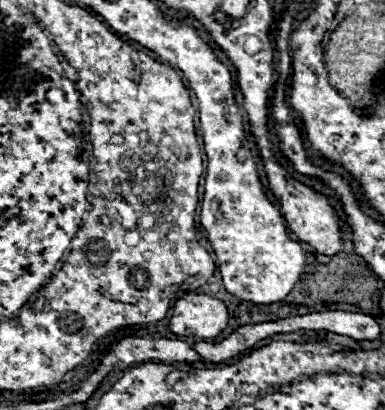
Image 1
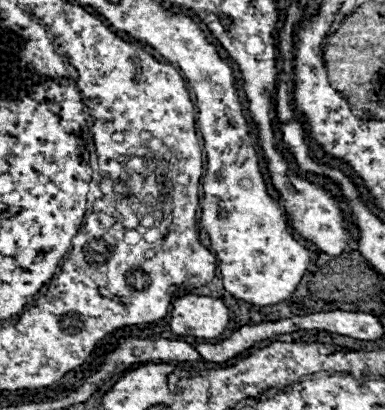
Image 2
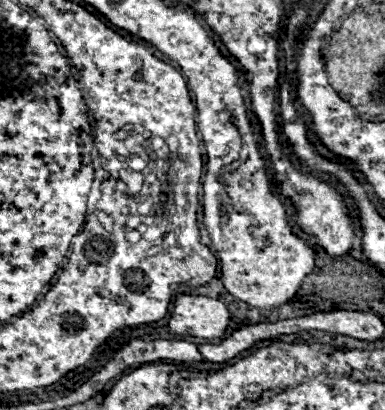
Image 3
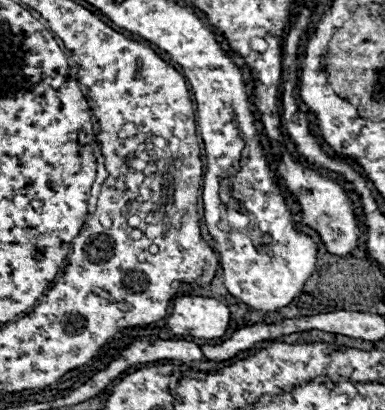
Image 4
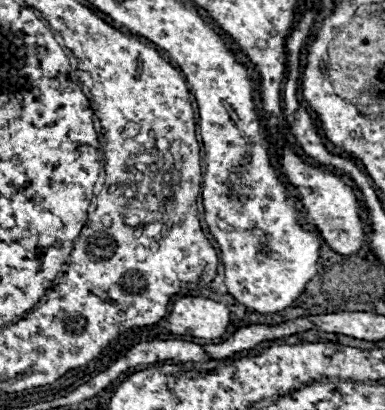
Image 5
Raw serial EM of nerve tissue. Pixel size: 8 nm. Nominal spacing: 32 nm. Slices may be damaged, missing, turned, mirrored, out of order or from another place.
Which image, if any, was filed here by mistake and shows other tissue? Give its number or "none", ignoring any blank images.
none

